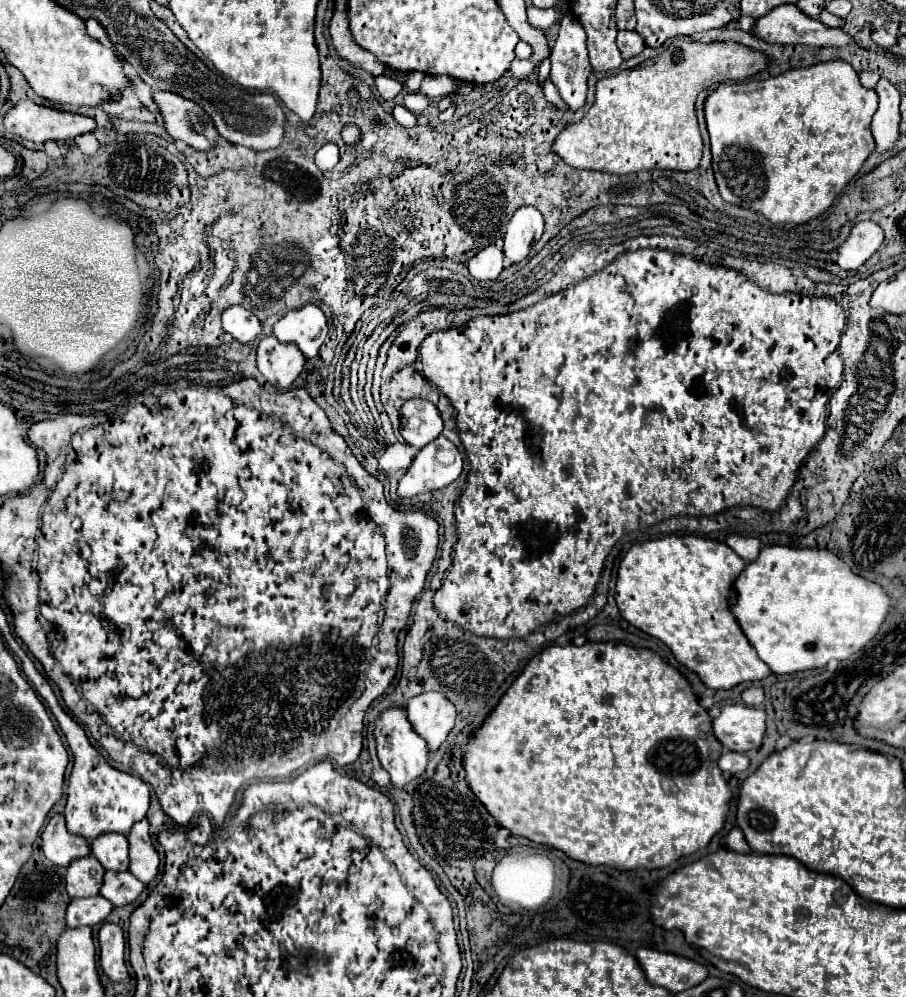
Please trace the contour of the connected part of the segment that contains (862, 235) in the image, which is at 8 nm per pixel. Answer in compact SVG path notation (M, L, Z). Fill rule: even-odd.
M860 221L838 249L836 263L844 271L858 271L882 245L884 233L874 221Z

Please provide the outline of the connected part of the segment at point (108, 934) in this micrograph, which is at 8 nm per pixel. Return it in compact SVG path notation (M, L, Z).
M104 923L98 931L98 943L100 943L100 965L104 973L114 981L128 979L128 967L124 961L124 931L116 923Z

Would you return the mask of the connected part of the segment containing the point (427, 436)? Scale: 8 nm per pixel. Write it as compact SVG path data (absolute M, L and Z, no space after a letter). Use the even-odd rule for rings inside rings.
M410 399L404 403L400 413L400 433L408 445L422 449L428 441L442 435L442 417L430 401Z

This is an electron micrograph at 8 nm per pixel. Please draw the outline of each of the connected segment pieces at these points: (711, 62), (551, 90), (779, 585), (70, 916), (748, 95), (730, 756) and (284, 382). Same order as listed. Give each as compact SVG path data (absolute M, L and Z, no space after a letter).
M674 39L666 51L640 63L636 69L620 71L618 75L604 77L596 83L596 101L590 111L578 123L570 123L560 137L556 137L552 149L574 169L606 171L606 173L636 173L644 169L674 169L692 171L702 159L702 135L696 117L696 99L702 91L728 79L748 79L764 71L772 61L760 51L752 51L746 45L734 41L682 41Z
M548 77L548 79L546 79L546 81L544 82L543 93L545 99L549 103L558 106L562 110L568 109L568 105L561 99L560 94L554 83L552 83L550 77Z
M772 545L772 547L764 547L758 555L756 561L748 563L744 573L736 579L734 583L734 597L730 601L730 609L736 615L744 635L748 637L748 641L752 643L752 647L758 651L760 659L774 671L780 675L786 673L798 673L798 671L808 671L808 669L822 669L828 665L828 661L836 659L836 661L844 661L848 659L852 653L858 653L860 649L864 649L868 645L868 641L872 641L876 637L876 633L880 631L880 625L884 623L886 615L890 613L890 597L886 593L886 589L874 581L866 581L864 577L856 577L852 573L852 569L848 569L848 565L844 565L844 561L840 561L840 557L836 557L832 551L824 551L824 549L798 549L798 547L784 547L784 545Z
M88 897L88 899L72 899L66 911L66 923L70 929L80 927L80 925L88 925L94 927L98 923L102 923L112 911L112 905L102 897Z
M826 61L826 63L806 67L806 69L790 69L782 75L776 75L776 77L770 77L770 79L764 79L764 81L720 85L706 99L704 113L706 113L706 123L708 123L708 131L710 131L710 143L712 143L714 175L716 175L716 183L718 183L722 199L732 203L732 205L750 207L750 209L762 213L772 223L808 223L810 219L818 217L820 213L824 213L832 205L832 201L844 191L848 181L858 175L864 161L876 149L876 143L874 143L874 137L872 137L872 131L870 131L870 121L872 121L872 115L876 113L876 109L878 109L876 93L870 91L870 89L864 89L860 85L858 73L846 61Z
M728 751L728 753L722 753L718 765L720 765L720 769L722 769L724 773L736 775L736 773L742 773L742 771L746 771L746 769L750 767L750 759L748 759L746 755L742 755L742 753L732 753L732 751Z
M274 335L258 345L258 369L276 389L288 389L302 373L306 357L292 343L280 343Z

